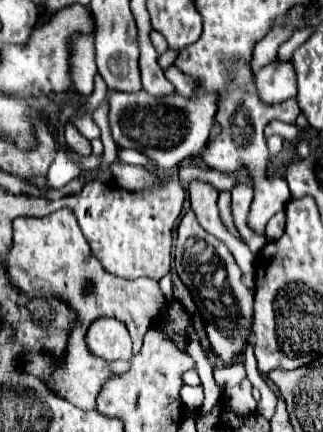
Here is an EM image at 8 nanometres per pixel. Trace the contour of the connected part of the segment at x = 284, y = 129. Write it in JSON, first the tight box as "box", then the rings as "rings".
{"box":[264,120,298,142],"rings":[[[272,120],[266,130],[264,130],[266,138],[272,136],[272,134],[278,134],[282,136],[286,142],[296,142],[298,140],[298,128],[294,124],[286,124],[286,122],[280,122],[280,120]]]}

